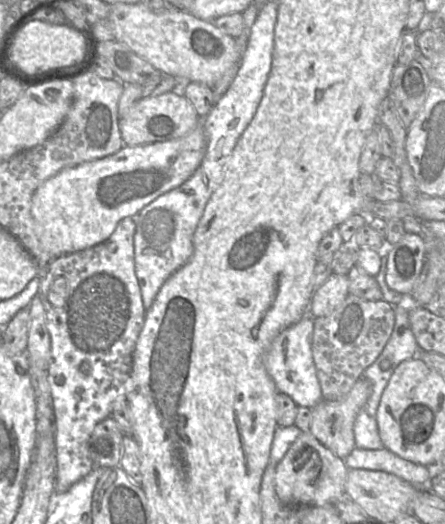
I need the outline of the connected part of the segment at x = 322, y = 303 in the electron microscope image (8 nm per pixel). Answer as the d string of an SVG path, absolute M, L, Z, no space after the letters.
M332 273L312 295L308 314L313 318L331 314L349 294L348 277L345 274Z

